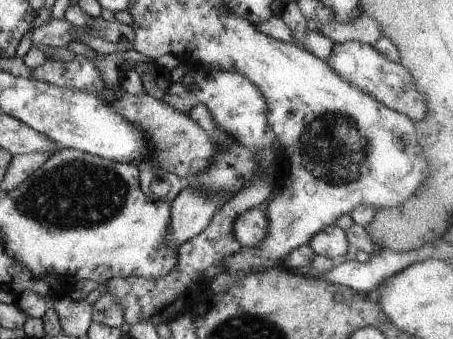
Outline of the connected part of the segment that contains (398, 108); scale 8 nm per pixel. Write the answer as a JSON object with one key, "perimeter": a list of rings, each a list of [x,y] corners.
{"perimeter":[[[346,41],[332,43],[329,55],[323,60],[335,70],[349,85],[354,85],[362,92],[368,93],[379,103],[386,105],[389,109],[406,115],[417,123],[427,113],[426,101],[422,93],[417,89],[415,78],[398,61],[392,62],[389,58],[381,55],[373,46],[358,41]]]}

